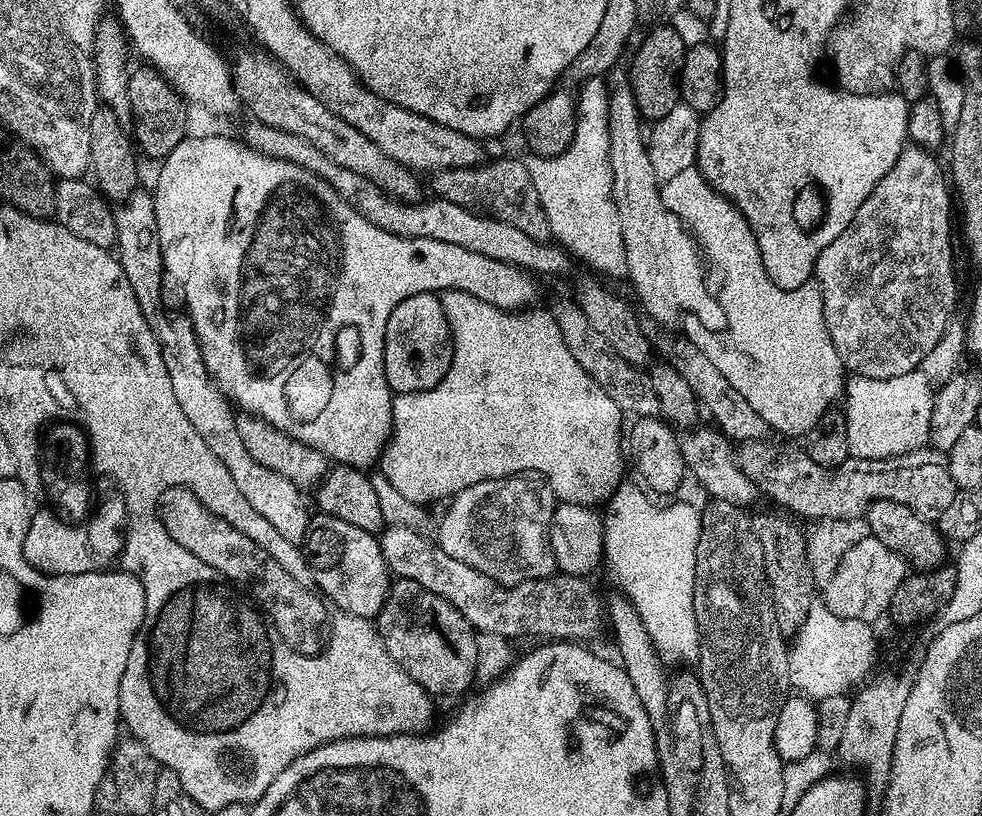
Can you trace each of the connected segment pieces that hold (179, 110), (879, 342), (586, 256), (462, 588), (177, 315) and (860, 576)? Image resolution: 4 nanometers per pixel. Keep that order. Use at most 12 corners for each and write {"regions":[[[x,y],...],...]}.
{"regions":[[[151,66],[128,78],[134,140],[160,162],[190,108]],[[905,146],[816,262],[845,369],[917,371],[954,319],[954,196]],[[588,80],[557,156],[527,157],[559,243],[627,277],[609,89]],[[401,524],[393,577],[446,598],[477,633],[588,642],[602,600],[583,576],[507,586]],[[151,191],[115,209],[115,251],[174,398],[242,498],[299,545],[305,493],[254,462],[192,320],[164,305]],[[872,535],[822,588],[839,619],[872,624],[906,575]]]}

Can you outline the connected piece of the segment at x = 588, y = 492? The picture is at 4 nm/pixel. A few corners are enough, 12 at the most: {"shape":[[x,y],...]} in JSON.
{"shape":[[439,293],[450,370],[393,395],[410,502],[539,474],[603,505],[626,416],[551,311]]}

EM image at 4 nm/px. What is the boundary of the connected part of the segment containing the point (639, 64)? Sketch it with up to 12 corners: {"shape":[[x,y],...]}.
{"shape":[[656,26],[640,44],[626,83],[645,121],[680,100],[686,43]]}

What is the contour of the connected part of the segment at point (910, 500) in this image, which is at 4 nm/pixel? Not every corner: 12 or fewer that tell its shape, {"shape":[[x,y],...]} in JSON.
{"shape":[[744,442],[761,493],[817,522],[858,519],[875,500],[939,521],[958,491],[925,446],[835,470],[799,447]]}

